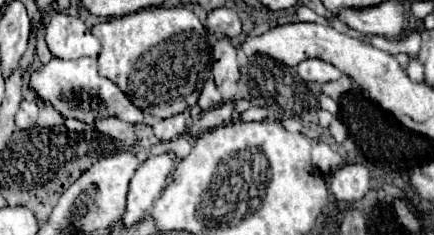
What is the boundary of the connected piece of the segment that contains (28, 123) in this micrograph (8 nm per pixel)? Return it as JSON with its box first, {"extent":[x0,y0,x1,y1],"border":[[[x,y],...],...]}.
{"extent":[17,101,39,129],"border":[[[23,101],[19,111],[17,111],[17,127],[19,129],[29,129],[35,125],[37,121],[37,115],[39,115],[39,103],[37,101]]]}

